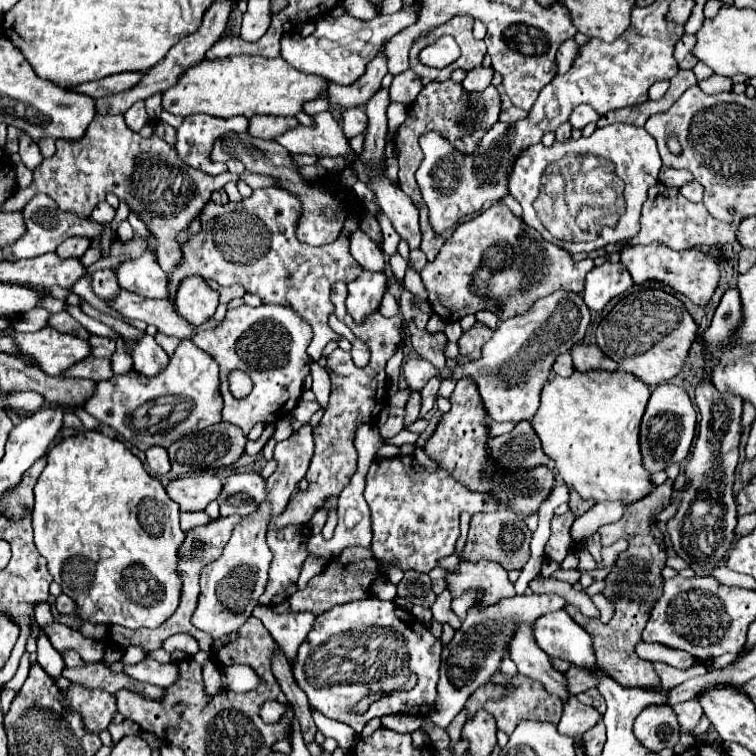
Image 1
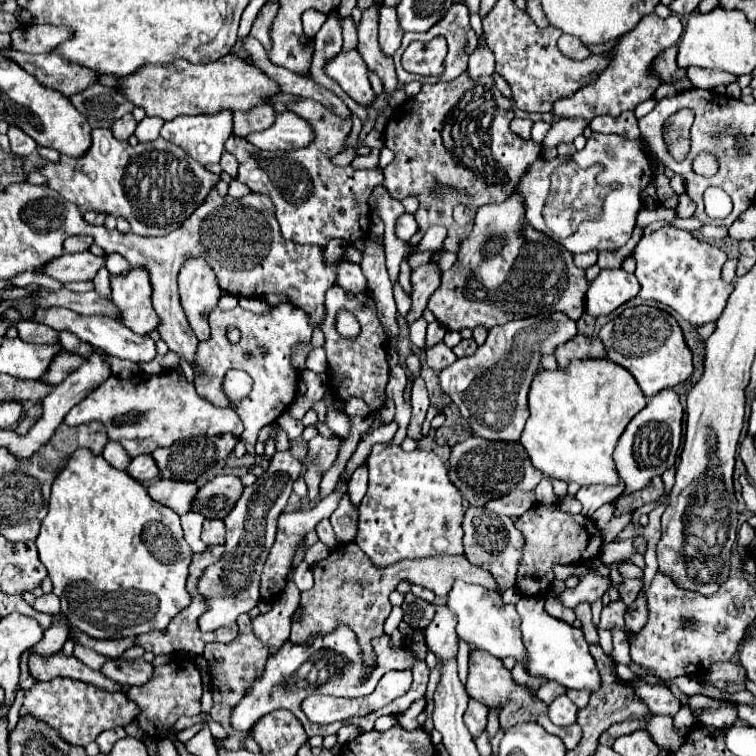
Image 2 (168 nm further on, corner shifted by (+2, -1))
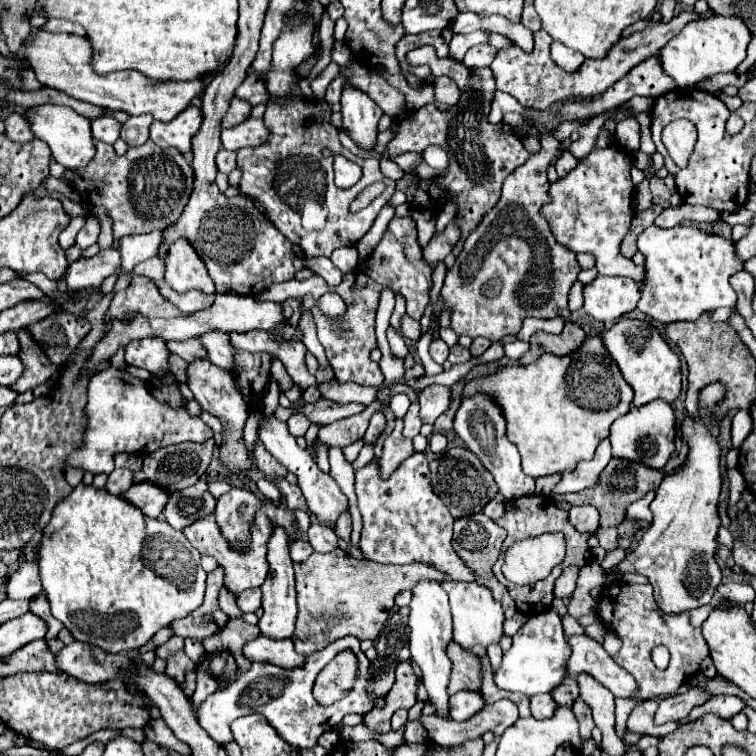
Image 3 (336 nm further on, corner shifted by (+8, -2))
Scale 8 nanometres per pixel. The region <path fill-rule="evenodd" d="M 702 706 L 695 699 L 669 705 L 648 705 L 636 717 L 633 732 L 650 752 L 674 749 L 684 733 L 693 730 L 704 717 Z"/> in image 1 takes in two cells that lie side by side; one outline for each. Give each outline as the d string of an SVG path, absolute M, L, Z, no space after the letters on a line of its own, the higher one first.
M695 699L673 705L673 709L684 733L693 733L702 717L705 716L702 706Z
M667 703L644 708L634 721L633 732L650 752L674 749L684 734L673 706Z

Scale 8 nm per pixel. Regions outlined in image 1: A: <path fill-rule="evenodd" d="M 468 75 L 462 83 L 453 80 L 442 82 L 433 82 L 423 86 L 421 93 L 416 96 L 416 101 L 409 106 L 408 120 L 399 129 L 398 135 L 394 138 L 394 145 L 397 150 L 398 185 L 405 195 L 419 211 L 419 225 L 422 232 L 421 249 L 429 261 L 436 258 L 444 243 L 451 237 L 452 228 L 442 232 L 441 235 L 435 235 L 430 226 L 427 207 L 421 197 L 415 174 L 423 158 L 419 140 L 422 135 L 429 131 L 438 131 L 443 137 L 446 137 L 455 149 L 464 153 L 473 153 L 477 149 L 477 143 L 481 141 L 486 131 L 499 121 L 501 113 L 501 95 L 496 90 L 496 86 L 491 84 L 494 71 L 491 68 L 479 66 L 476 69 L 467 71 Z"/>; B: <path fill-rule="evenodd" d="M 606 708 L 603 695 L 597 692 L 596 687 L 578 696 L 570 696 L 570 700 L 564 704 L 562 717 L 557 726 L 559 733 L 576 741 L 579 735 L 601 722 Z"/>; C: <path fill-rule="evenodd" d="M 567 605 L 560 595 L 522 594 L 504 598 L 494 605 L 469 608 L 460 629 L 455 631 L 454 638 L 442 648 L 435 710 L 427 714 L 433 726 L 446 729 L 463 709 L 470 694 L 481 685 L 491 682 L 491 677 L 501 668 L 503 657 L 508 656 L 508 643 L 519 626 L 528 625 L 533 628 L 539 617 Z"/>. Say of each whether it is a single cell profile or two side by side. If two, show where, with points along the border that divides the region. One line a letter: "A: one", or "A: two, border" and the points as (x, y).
A: two, border (461, 83), (468, 92), (480, 92), (491, 84)
B: two, border (577, 696), (580, 701), (593, 706), (602, 714)
C: one

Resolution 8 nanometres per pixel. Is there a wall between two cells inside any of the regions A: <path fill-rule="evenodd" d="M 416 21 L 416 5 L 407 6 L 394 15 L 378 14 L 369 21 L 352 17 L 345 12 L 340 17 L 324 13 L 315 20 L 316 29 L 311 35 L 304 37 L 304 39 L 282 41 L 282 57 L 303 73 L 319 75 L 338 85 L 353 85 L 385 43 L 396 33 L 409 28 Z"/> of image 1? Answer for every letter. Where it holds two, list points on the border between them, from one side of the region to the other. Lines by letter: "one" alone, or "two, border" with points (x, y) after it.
A: one

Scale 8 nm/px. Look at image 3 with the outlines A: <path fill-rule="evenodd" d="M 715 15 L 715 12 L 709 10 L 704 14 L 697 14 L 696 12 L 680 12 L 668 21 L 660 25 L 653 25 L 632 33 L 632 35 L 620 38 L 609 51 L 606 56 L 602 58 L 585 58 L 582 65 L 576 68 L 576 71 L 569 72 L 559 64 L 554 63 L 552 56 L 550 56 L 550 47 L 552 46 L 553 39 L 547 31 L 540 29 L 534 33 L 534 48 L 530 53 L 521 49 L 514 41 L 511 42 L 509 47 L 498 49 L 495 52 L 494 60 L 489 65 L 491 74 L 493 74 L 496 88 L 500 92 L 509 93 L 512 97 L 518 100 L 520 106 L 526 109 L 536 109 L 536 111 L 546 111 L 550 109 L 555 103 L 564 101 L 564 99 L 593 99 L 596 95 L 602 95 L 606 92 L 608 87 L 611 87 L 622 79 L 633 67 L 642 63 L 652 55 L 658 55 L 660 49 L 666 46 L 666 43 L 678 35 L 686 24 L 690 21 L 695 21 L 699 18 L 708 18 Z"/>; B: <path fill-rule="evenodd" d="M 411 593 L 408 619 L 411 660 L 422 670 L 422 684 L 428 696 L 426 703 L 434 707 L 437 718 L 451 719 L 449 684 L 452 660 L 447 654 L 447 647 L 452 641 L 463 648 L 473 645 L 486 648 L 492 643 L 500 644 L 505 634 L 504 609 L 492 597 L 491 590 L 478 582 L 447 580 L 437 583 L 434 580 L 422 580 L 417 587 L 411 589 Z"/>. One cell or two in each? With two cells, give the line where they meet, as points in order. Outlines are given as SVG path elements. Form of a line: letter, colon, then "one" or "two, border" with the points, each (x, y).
A: one
B: two, border (441, 583), (441, 588), (448, 597), (448, 605), (453, 623), (453, 640)

